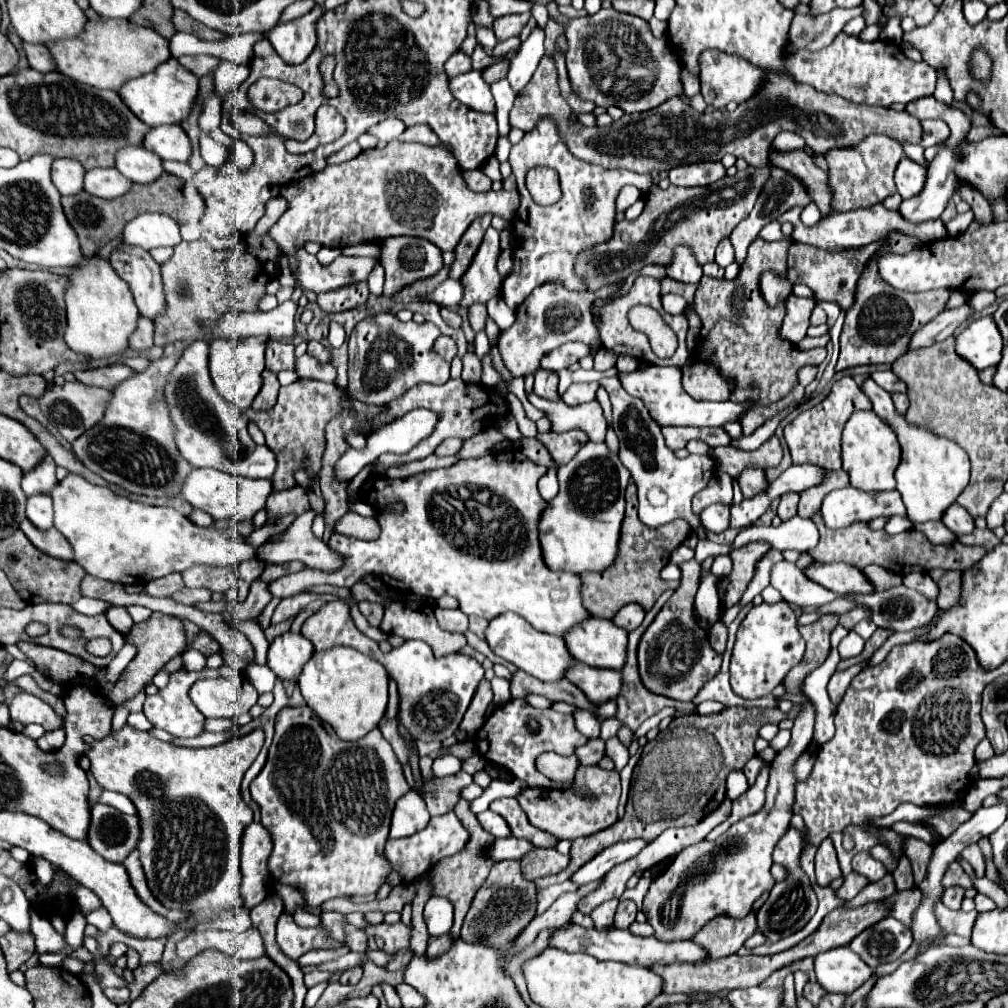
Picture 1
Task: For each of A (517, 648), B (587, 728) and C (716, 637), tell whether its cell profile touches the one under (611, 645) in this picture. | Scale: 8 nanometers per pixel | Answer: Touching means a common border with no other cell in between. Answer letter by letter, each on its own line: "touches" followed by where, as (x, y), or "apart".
A: touches (569, 650)
B: apart
C: apart

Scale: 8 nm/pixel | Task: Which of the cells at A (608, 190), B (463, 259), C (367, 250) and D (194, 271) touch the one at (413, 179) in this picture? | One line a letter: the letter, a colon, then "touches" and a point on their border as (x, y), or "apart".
A: touches (519, 203)
B: touches (470, 225)
C: touches (360, 242)
D: touches (276, 222)

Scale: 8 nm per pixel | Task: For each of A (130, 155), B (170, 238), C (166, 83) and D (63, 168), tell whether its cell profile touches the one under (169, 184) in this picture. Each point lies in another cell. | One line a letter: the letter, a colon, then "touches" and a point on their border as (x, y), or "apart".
A: touches (150, 182)
B: touches (151, 212)
C: apart
D: touches (72, 195)

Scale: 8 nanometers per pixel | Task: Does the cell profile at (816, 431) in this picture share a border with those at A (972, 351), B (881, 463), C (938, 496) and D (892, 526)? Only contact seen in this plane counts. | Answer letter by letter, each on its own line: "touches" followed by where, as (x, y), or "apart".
A: apart
B: touches (843, 431)
C: touches (867, 397)
D: apart

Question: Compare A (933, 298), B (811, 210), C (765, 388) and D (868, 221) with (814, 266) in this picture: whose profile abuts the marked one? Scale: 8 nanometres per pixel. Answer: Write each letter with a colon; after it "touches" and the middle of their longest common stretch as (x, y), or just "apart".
A: touches (859, 276)
B: apart
C: touches (786, 259)
D: touches (834, 251)

